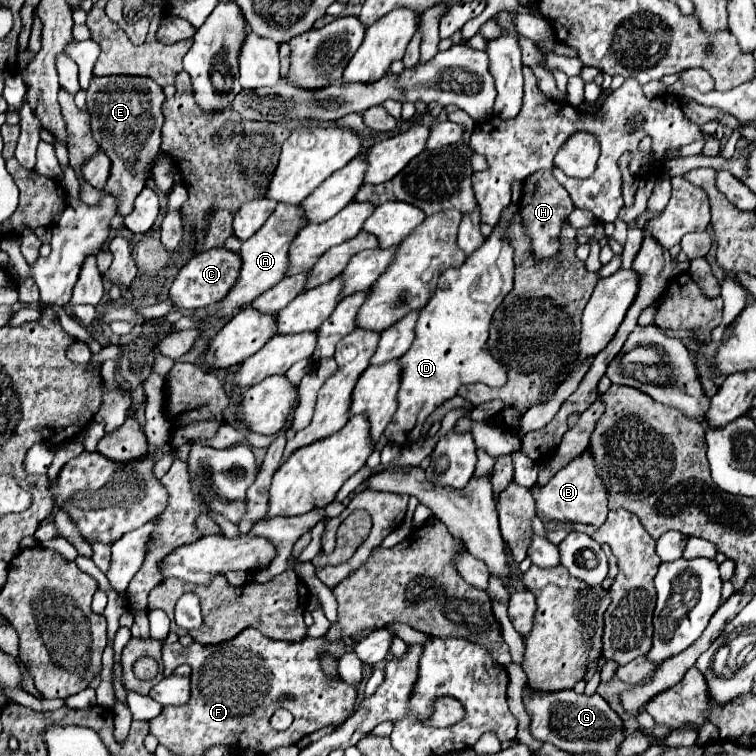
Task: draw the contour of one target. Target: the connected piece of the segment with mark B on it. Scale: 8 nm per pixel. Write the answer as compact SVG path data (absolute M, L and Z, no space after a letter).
M584 449L566 467L562 467L544 487L540 487L538 495L536 495L536 491L532 491L532 495L536 501L538 517L544 521L550 521L550 519L554 519L558 523L576 521L576 523L592 523L592 525L600 527L608 515L606 485L598 473L598 467L594 463L594 455L590 449Z

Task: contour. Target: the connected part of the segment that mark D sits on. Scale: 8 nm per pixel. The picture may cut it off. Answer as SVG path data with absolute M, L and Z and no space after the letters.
M510 203L506 211L502 211L500 223L492 229L492 235L484 245L472 253L462 267L448 269L440 275L438 289L422 309L416 323L416 339L402 357L402 385L398 391L400 405L384 431L388 443L396 443L400 447L416 443L430 413L444 401L456 397L462 385L482 381L490 387L502 387L506 383L506 369L488 355L486 341L492 313L512 289L514 247L504 233L516 211L518 205Z

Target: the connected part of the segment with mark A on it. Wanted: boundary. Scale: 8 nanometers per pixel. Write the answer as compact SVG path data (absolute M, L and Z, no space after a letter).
M278 203L276 211L268 217L268 221L262 225L262 229L252 235L248 241L242 243L240 257L242 257L242 273L238 277L238 283L234 289L228 293L228 297L220 303L220 309L216 311L218 317L232 315L234 309L244 307L252 303L258 295L268 291L272 285L276 285L280 279L286 277L286 267L290 265L288 261L288 247L290 241L294 241L294 235L306 225L306 213L302 211L302 205L292 205L292 203Z

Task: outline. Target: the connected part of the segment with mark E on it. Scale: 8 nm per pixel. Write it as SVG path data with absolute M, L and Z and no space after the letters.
M108 75L92 77L88 87L86 107L92 115L92 133L100 143L104 153L112 159L110 179L102 191L80 183L80 199L84 203L98 203L102 195L118 195L118 213L124 217L134 211L134 199L148 183L146 167L150 167L156 153L160 153L160 129L164 123L162 115L164 93L148 77L126 77L126 75Z

